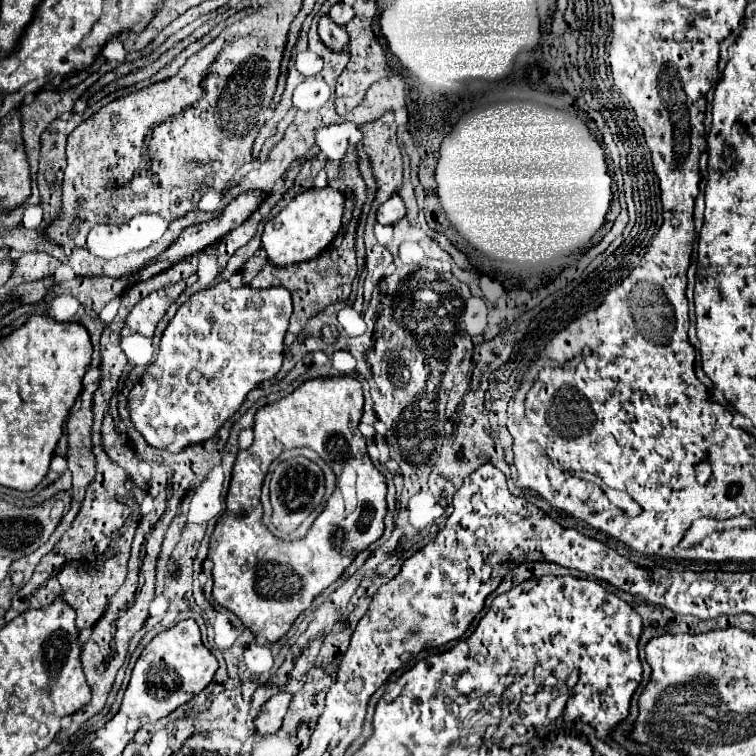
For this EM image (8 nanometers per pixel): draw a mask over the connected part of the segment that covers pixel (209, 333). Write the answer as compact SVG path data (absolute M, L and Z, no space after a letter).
M220 281L214 287L194 293L170 319L160 339L160 351L156 361L150 363L140 379L134 383L128 395L128 413L136 431L150 447L180 453L182 449L202 443L218 433L218 429L230 419L246 395L262 381L272 379L284 359L284 333L292 315L292 297L284 287L238 287L232 289L228 281Z

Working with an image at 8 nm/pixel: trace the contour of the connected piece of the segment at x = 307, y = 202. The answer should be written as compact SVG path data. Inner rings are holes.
M308 189L298 193L276 217L266 221L262 247L274 267L286 267L318 257L338 235L344 217L344 195L338 189Z

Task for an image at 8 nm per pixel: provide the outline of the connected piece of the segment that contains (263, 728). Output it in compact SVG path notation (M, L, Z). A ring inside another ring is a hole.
M276 693L274 697L270 697L264 705L262 705L262 713L256 717L254 725L256 731L260 735L270 735L276 733L282 727L282 719L288 711L288 703L290 703L292 695L290 693Z

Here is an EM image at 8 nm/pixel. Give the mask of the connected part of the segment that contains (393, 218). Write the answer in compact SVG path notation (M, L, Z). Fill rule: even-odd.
M394 193L386 203L382 203L376 211L376 219L382 225L394 225L396 221L400 221L404 217L406 209L404 209L404 201L400 199L398 193Z

